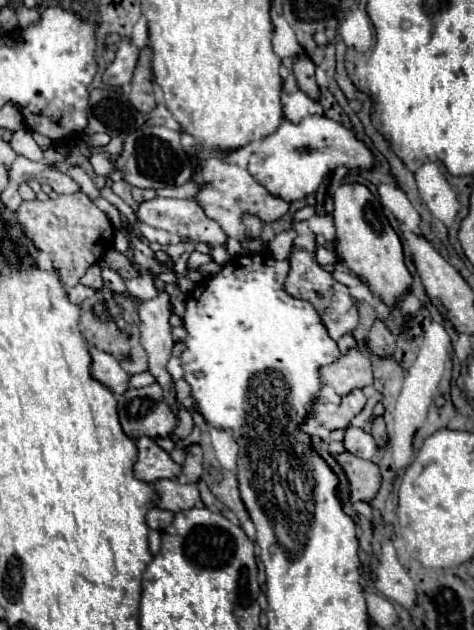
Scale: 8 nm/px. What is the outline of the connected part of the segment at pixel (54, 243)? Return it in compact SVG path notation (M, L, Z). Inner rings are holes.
M44 192L36 195L40 200L22 202L18 208L18 224L28 240L42 250L48 252L58 272L62 284L76 286L78 280L84 276L88 266L96 264L110 248L114 238L114 228L110 220L98 210L92 200L84 192L76 194L60 194L58 198L49 198ZM42 200L44 202L42 202Z

